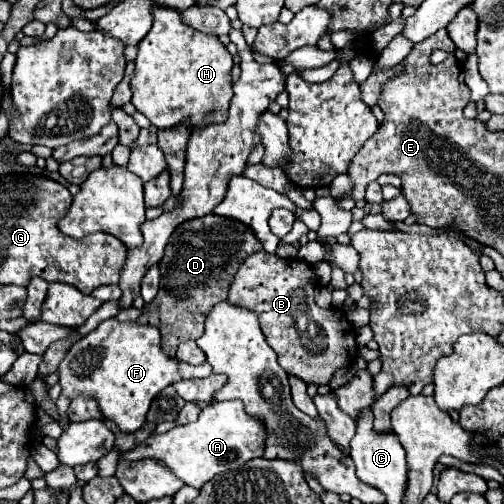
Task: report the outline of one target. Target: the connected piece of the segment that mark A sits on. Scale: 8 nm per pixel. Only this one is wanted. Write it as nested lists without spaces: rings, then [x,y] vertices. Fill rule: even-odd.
[[[241,400],[217,402],[209,404],[201,410],[199,418],[185,426],[175,426],[165,434],[151,434],[145,442],[121,454],[119,460],[123,462],[137,462],[137,460],[157,460],[167,470],[171,470],[179,480],[187,486],[201,488],[205,482],[213,480],[217,474],[241,468],[251,458],[263,456],[265,450],[265,428],[253,416],[243,410]]]

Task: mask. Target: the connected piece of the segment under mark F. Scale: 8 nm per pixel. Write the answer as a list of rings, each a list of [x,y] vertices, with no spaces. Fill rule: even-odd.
[[[115,318],[103,320],[93,332],[77,340],[67,352],[67,356],[63,358],[63,362],[59,364],[57,372],[59,372],[61,394],[65,394],[67,398],[77,398],[77,396],[93,398],[99,404],[101,414],[107,420],[115,422],[121,432],[139,430],[145,424],[145,416],[149,412],[153,398],[169,384],[175,384],[181,380],[177,372],[177,360],[161,352],[159,340],[161,340],[161,334],[155,326],[139,326],[137,322],[127,324],[127,322],[117,322]]]

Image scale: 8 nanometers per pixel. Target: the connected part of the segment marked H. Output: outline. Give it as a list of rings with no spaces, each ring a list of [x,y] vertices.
[[[153,8],[153,28],[149,34],[141,40],[137,46],[139,54],[135,58],[135,72],[131,76],[131,104],[143,112],[153,126],[157,128],[173,128],[175,124],[181,124],[185,118],[191,116],[193,126],[203,126],[207,122],[223,122],[227,116],[229,100],[231,100],[231,66],[233,58],[227,52],[225,44],[217,36],[207,36],[189,24],[181,20],[181,14],[177,10]]]

